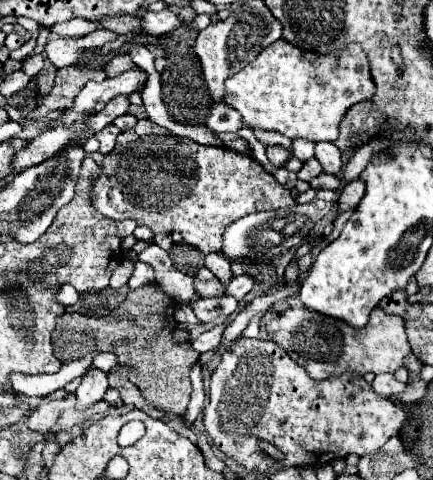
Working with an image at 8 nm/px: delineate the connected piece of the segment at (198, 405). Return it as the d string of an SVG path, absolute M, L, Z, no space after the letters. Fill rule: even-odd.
M195 362L191 366L191 384L193 384L193 392L191 392L191 402L189 402L189 408L187 412L183 414L183 420L185 424L189 426L191 422L197 420L197 416L203 412L205 408L205 378L203 378L203 370L201 370L201 364Z

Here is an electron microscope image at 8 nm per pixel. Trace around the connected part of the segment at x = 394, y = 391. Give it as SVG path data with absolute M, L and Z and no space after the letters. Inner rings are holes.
M377 374L371 386L373 386L375 392L379 392L379 394L383 394L387 398L393 398L393 396L401 394L407 388L407 384L399 382L393 374Z

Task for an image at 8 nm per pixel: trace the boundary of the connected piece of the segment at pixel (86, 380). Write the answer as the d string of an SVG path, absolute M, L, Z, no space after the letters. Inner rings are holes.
M91 368L83 378L81 378L81 384L79 388L75 390L75 396L77 396L77 408L83 410L99 400L103 400L103 394L107 390L107 372L99 370L99 368Z

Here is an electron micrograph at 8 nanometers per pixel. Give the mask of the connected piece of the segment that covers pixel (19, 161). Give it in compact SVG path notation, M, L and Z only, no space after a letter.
M117 96L113 98L105 110L97 112L91 120L87 122L81 122L77 120L73 126L65 128L65 126L59 126L55 130L49 130L41 136L37 136L35 140L29 140L27 146L19 152L15 152L13 160L11 160L11 166L13 166L13 174L29 168L29 166L35 166L39 162L45 162L47 158L51 158L53 154L57 154L61 148L65 148L67 144L73 144L73 142L85 142L87 138L91 138L95 132L103 130L107 124L111 124L117 116L121 114L127 114L131 102L129 102L129 96Z

